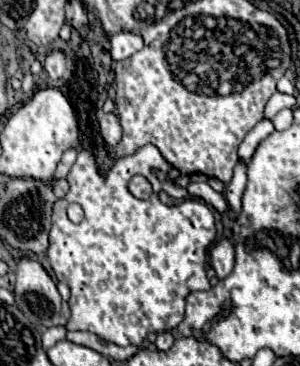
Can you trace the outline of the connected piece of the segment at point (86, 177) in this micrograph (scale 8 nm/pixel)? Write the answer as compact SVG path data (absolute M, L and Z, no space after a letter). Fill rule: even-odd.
M146 145L134 155L118 159L108 177L98 173L96 159L90 151L82 149L78 153L68 173L70 191L54 205L50 247L46 251L56 279L72 291L68 301L72 303L68 331L90 331L122 347L140 347L148 333L170 331L182 323L186 295L190 291L210 289L204 265L208 247L216 237L214 215L198 199L164 205L160 193L174 197L174 189L168 183L160 183L154 169L176 175L174 167L164 161L154 145ZM136 173L152 181L154 193L146 201L136 199L126 189L130 177ZM70 203L78 203L86 213L78 225L66 217Z

